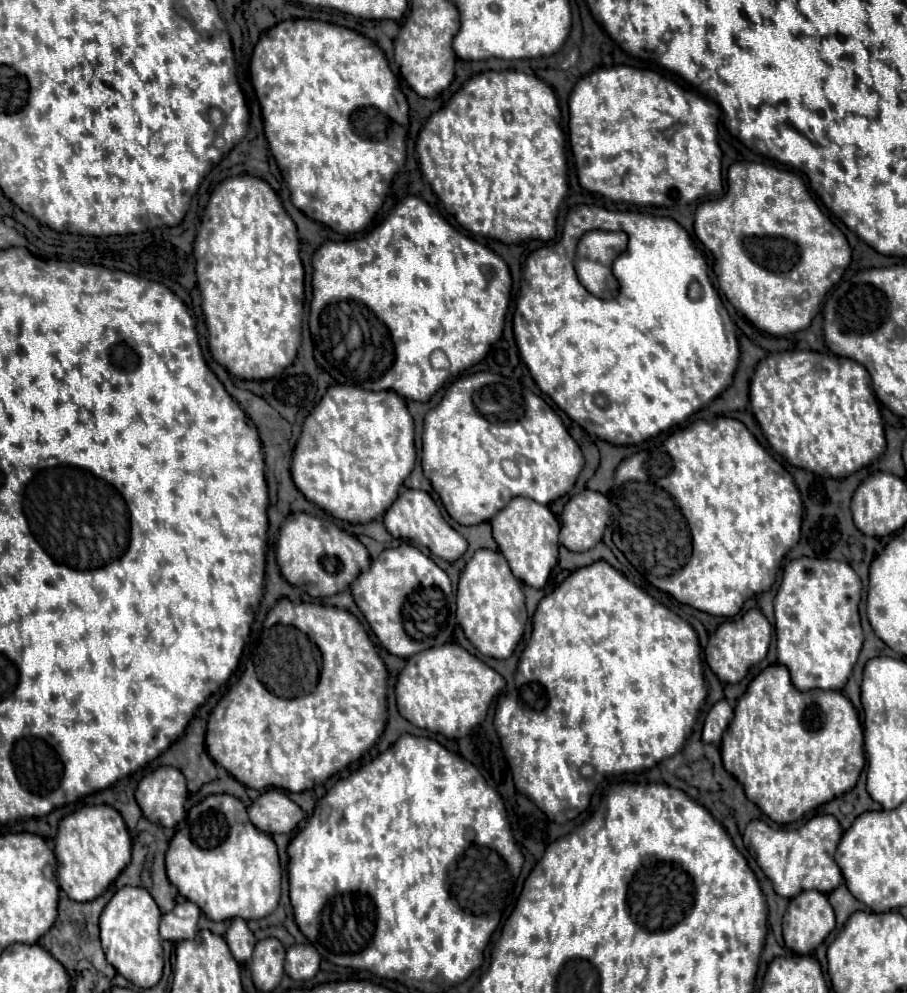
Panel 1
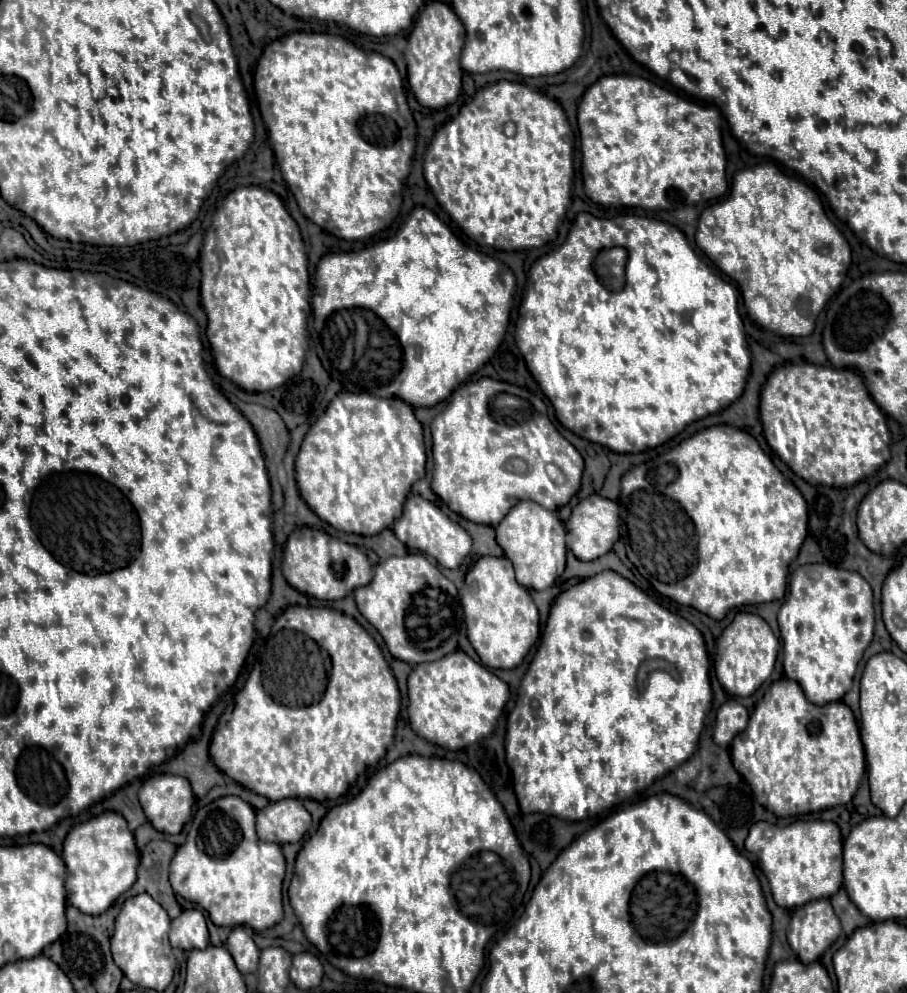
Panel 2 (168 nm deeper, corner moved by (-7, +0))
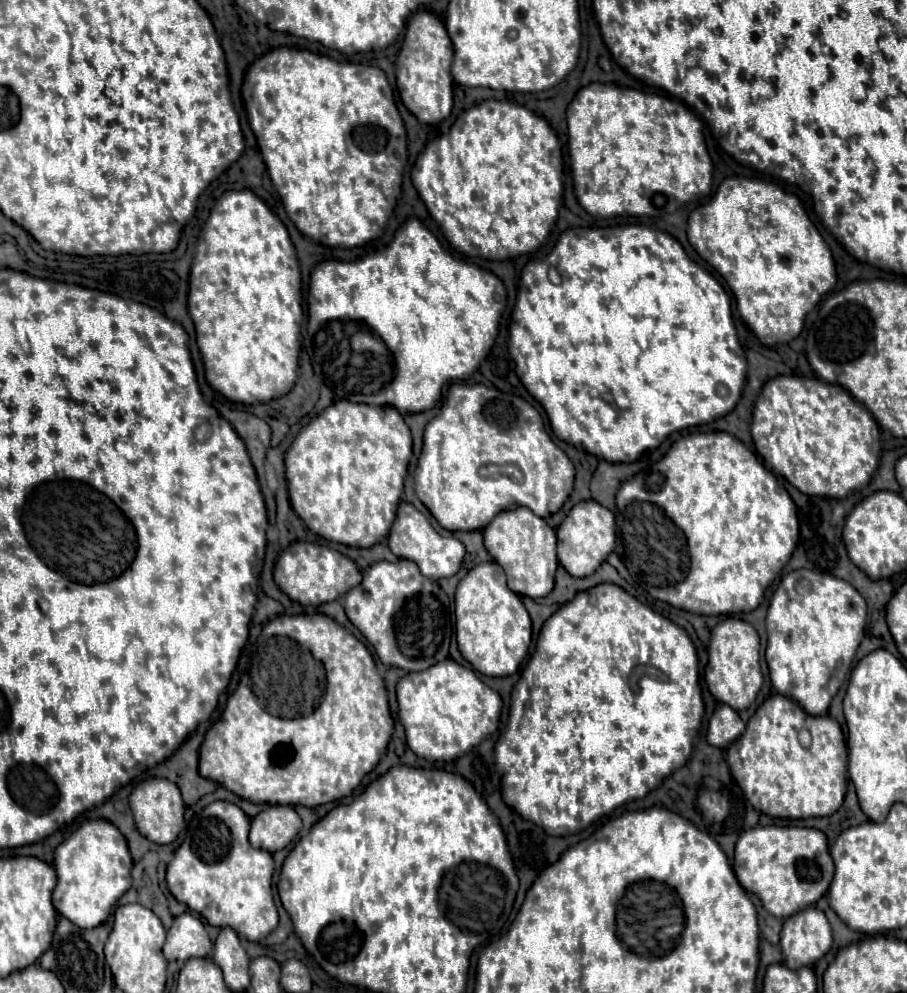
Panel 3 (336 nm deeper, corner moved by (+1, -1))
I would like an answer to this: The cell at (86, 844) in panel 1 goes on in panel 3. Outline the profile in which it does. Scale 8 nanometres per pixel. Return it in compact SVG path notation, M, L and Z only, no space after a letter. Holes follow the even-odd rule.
M107 819L83 823L55 849L53 867L59 883L53 891L55 909L79 927L97 927L107 921L115 901L131 887L131 855L121 831Z

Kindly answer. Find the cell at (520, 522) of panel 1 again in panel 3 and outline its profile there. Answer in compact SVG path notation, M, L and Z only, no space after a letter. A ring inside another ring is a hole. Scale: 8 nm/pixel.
M517 507L509 511L501 511L485 529L485 547L489 555L505 567L507 575L507 587L517 593L517 595L527 595L527 597L545 597L553 589L553 579L557 571L557 537L555 531L541 519L537 517L531 509L527 507Z

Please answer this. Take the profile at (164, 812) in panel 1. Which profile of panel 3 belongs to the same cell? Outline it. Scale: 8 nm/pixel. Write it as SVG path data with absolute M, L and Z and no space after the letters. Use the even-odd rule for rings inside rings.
M145 779L141 781L131 797L129 797L129 807L135 819L135 825L143 837L147 837L153 843L171 843L177 839L181 827L183 827L183 815L185 815L185 803L181 799L181 791L175 783L169 779Z

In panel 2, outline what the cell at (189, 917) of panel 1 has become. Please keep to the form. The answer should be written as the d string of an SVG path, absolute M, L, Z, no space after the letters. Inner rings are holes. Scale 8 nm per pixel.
M185 910L171 922L169 942L173 948L189 950L203 950L209 946L209 932L207 922L201 910Z

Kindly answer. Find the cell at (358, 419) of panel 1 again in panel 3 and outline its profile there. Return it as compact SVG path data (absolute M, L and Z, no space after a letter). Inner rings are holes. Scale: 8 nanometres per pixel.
M335 401L301 429L285 453L291 505L323 539L371 547L389 533L411 455L411 431L395 407Z

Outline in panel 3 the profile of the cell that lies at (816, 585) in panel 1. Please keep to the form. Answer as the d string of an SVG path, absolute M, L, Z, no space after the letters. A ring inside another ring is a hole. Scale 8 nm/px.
M797 569L787 573L777 585L767 611L769 641L767 651L764 651L764 659L769 665L773 689L801 703L801 707L805 707L809 715L825 715L831 699L835 697L851 669L855 651L865 633L865 619L867 619L865 599L845 579L809 569Z

